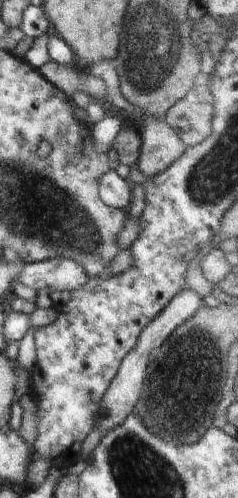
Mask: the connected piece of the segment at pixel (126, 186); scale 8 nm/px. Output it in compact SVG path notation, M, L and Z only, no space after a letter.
M109 170L100 178L99 198L107 206L127 211L132 199L131 185L127 179L119 177L116 171Z

